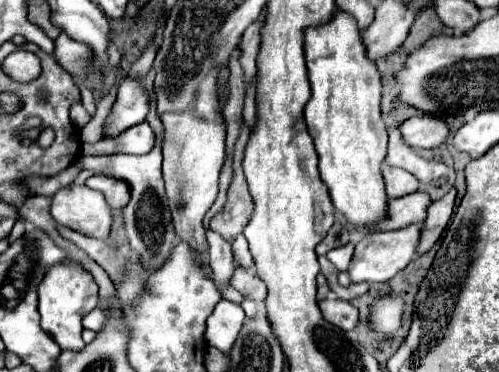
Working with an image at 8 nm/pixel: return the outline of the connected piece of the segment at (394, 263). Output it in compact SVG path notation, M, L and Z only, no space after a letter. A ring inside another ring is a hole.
M412 223L412 225L396 229L396 231L372 231L372 233L364 235L356 243L356 251L354 251L354 257L348 267L352 283L390 281L398 271L406 269L406 265L410 265L410 261L414 261L418 257L416 247L420 241L420 231L422 231L422 225Z

